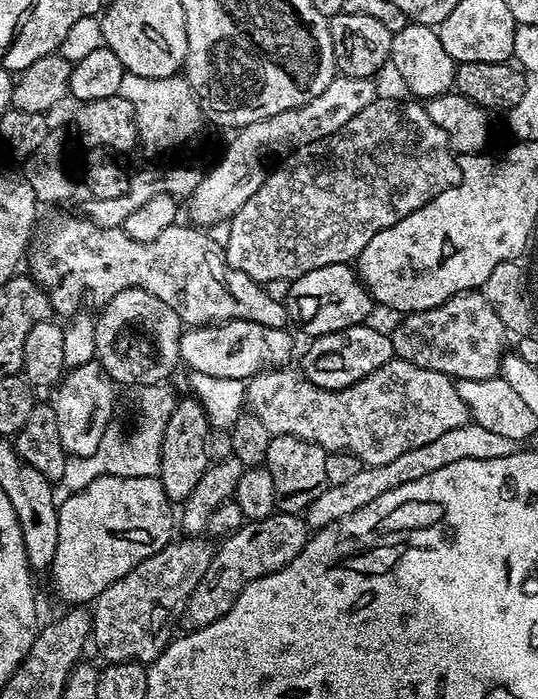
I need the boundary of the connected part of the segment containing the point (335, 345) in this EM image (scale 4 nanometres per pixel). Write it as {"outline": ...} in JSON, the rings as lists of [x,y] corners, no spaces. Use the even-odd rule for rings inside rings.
{"outline":[[[368,322],[355,324],[334,334],[315,337],[300,360],[302,374],[314,386],[326,390],[342,390],[346,386],[354,386],[354,382],[366,378],[366,374],[374,374],[374,370],[386,366],[386,362],[394,358],[392,337],[387,331],[379,332],[370,325]]]}

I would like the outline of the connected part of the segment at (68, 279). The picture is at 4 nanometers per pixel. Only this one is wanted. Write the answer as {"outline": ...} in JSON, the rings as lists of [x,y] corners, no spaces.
{"outline":[[[72,216],[61,222],[57,228],[52,228],[48,236],[28,248],[26,252],[26,272],[38,287],[44,289],[44,297],[48,300],[49,309],[57,317],[72,318],[81,311],[84,295],[93,296],[97,305],[103,306],[127,288],[141,288],[147,294],[152,294],[161,302],[170,306],[184,326],[199,326],[201,324],[224,324],[228,320],[249,320],[262,326],[288,328],[290,321],[283,299],[271,296],[265,285],[257,284],[242,270],[229,268],[224,259],[224,250],[216,244],[207,231],[196,226],[183,228],[183,223],[172,224],[158,234],[154,242],[138,242],[124,232],[123,227],[103,228],[91,218],[79,220]]]}

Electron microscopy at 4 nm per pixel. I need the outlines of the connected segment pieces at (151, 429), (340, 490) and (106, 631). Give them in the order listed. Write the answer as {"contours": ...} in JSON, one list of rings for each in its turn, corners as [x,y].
{"contours":[[[[167,383],[146,385],[136,393],[136,425],[125,440],[105,439],[94,454],[65,459],[64,469],[54,488],[57,501],[81,492],[94,478],[99,476],[129,476],[130,478],[159,477],[162,462],[162,434],[166,434],[166,422],[170,422],[170,414],[174,414],[178,396],[168,389]]],[[[469,422],[462,426],[454,426],[454,430],[446,430],[446,434],[434,438],[434,442],[426,442],[426,446],[417,446],[415,450],[406,450],[406,454],[394,458],[394,462],[382,462],[382,466],[361,466],[354,478],[341,484],[334,484],[324,489],[318,498],[314,498],[304,509],[302,519],[309,529],[319,530],[339,522],[342,518],[350,518],[350,514],[360,512],[362,506],[375,504],[382,494],[390,494],[390,490],[398,490],[398,486],[406,486],[406,482],[418,482],[418,478],[426,478],[426,474],[434,474],[434,470],[442,470],[442,466],[450,466],[450,462],[487,462],[490,458],[506,458],[518,450],[518,442],[514,438],[506,438],[503,434],[494,434],[494,430],[486,430],[486,426]]],[[[185,535],[184,540],[173,539],[165,548],[158,550],[158,554],[150,554],[134,570],[130,570],[118,582],[106,586],[102,594],[97,596],[91,605],[92,613],[92,631],[91,639],[96,640],[96,648],[105,656],[105,661],[113,664],[120,664],[124,660],[135,660],[137,662],[151,662],[158,655],[158,648],[155,648],[156,635],[164,628],[164,623],[172,615],[179,613],[184,607],[184,603],[190,598],[194,586],[198,586],[198,578],[206,574],[206,566],[210,566],[214,544],[204,540],[203,535],[189,536]]]]}

